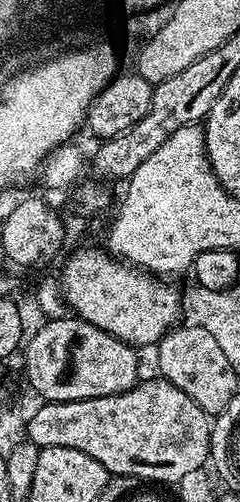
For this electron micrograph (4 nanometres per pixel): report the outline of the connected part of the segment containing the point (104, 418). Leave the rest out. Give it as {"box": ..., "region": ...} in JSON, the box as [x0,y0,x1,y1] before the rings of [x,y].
{"box":[25,379,212,483],"region":[[[165,379],[157,380],[139,380],[137,385],[133,385],[128,391],[118,393],[117,395],[104,395],[103,397],[80,399],[79,401],[47,401],[35,413],[33,419],[30,419],[25,436],[27,440],[36,443],[44,449],[48,447],[72,447],[76,451],[84,451],[84,455],[92,455],[92,459],[96,459],[96,463],[100,463],[106,469],[107,474],[110,475],[136,476],[143,482],[173,481],[173,483],[179,483],[189,472],[196,472],[207,464],[210,456],[210,430],[212,428],[212,421],[200,406],[192,403],[192,399],[188,399],[188,395],[184,395],[184,391],[180,391],[180,387],[176,387],[172,382]]]}

